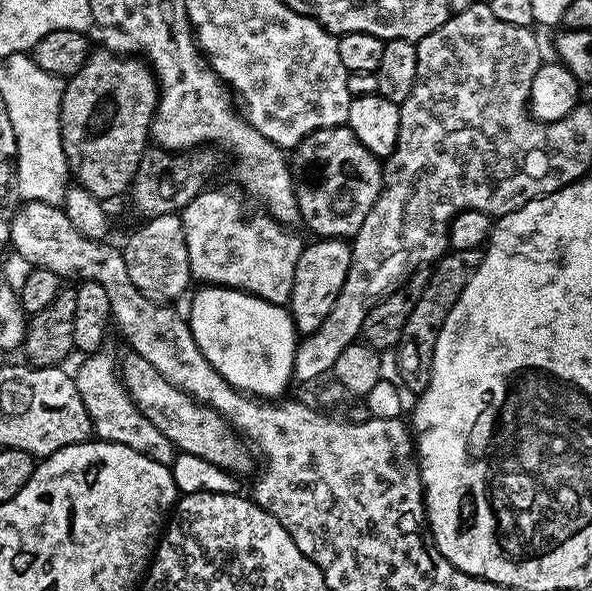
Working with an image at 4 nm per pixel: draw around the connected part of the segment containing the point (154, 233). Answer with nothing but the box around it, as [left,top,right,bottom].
[123,213,191,304]

